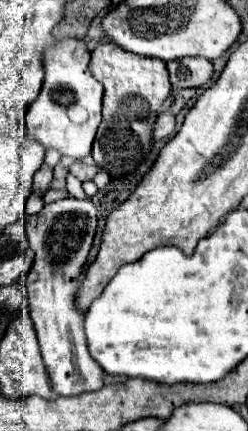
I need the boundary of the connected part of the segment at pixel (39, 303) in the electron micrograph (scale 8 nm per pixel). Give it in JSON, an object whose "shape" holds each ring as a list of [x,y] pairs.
{"shape":[[[67,197],[45,205],[37,215],[25,221],[29,247],[35,251],[35,263],[25,275],[31,321],[41,345],[41,355],[57,395],[79,395],[101,389],[103,369],[87,351],[83,333],[83,311],[77,305],[83,265],[91,251],[97,229],[97,207],[85,199]]]}

